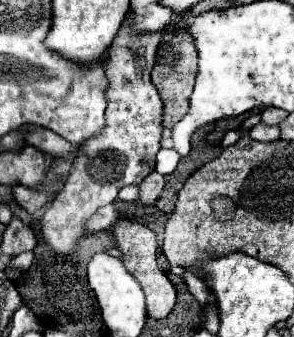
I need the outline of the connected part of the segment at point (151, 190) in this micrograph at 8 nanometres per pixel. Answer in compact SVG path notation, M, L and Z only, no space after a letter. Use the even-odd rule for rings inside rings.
M152 171L152 173L138 185L140 197L138 197L136 203L138 203L138 205L156 205L156 201L160 199L165 185L166 182L164 177L162 177L160 173Z

